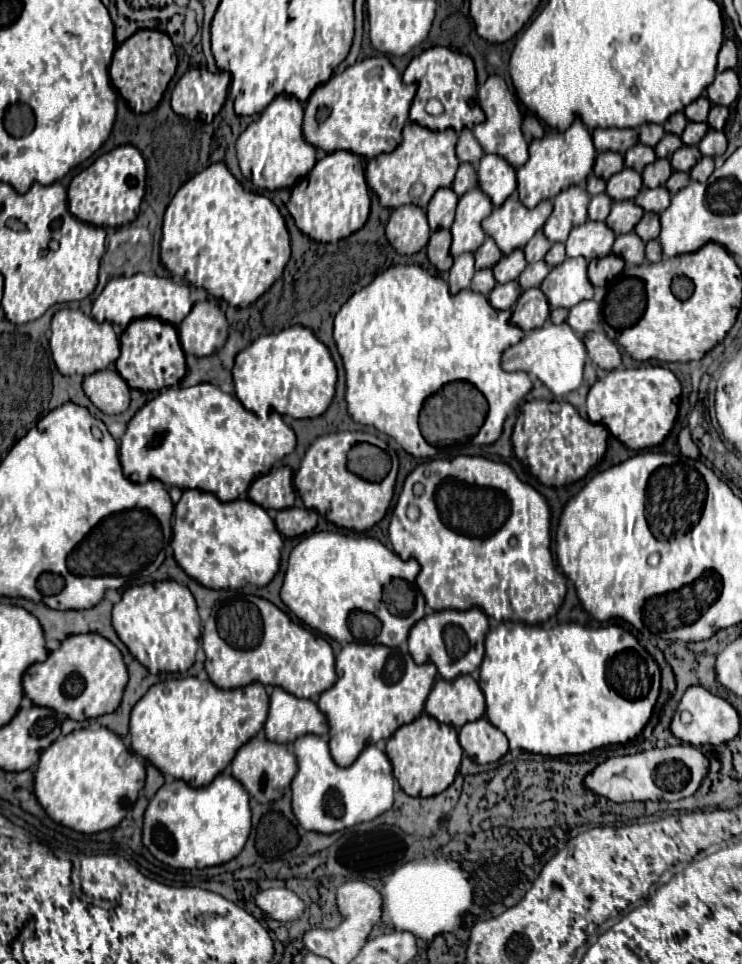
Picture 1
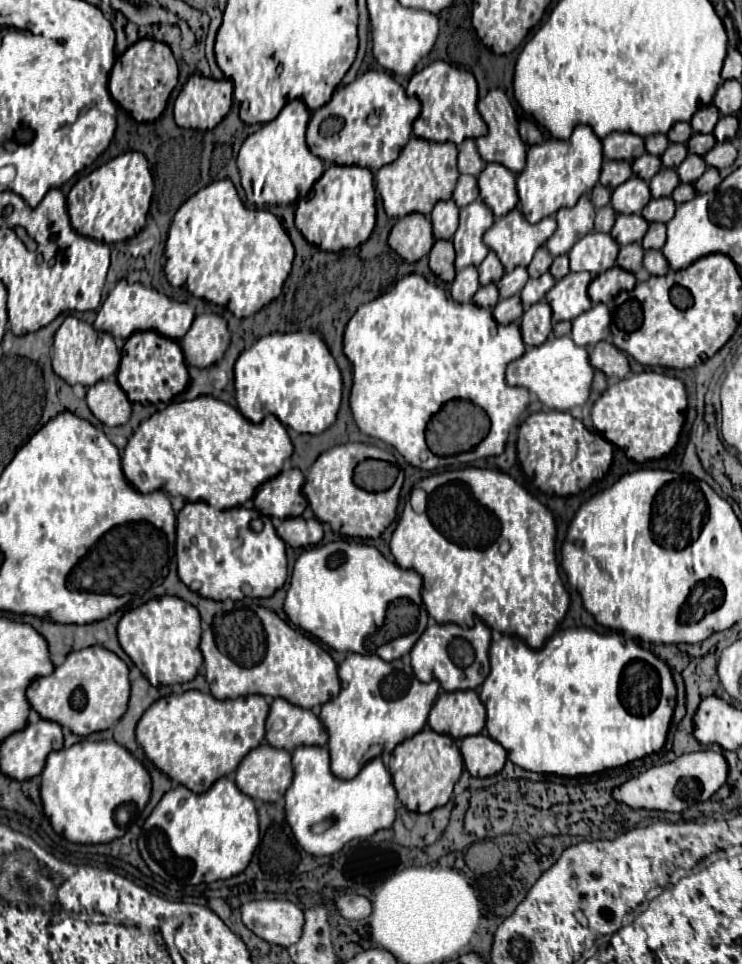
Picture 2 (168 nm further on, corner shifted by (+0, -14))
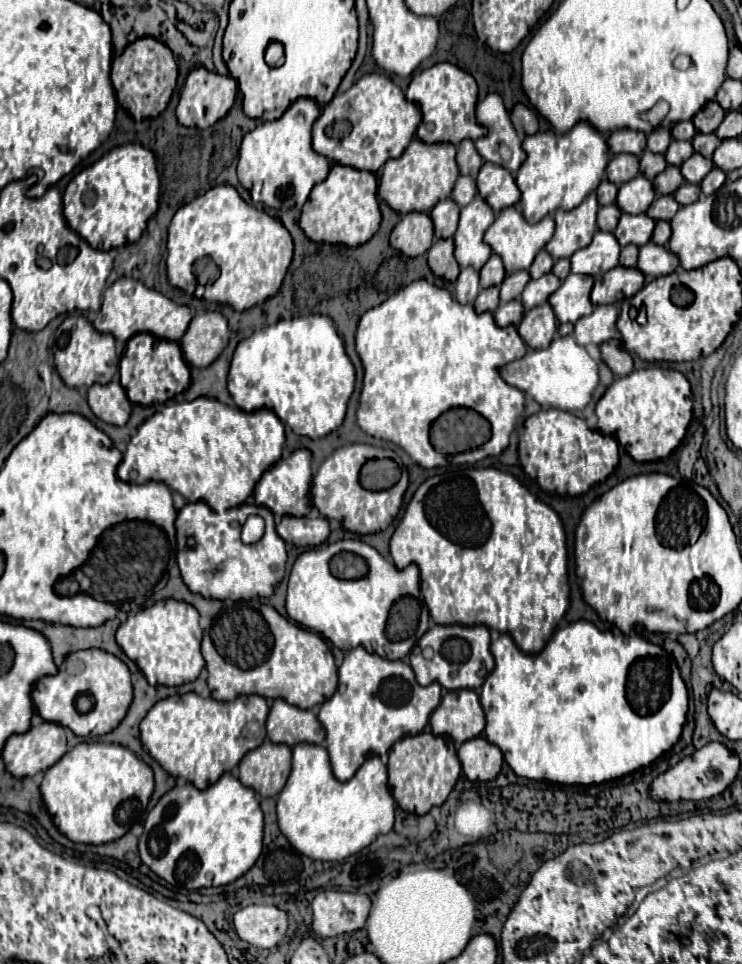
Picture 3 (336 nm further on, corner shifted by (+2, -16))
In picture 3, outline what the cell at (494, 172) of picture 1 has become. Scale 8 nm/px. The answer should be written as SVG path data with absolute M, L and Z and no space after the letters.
M484 162L476 180L478 180L478 194L490 204L490 208L496 214L520 200L514 176L502 166Z

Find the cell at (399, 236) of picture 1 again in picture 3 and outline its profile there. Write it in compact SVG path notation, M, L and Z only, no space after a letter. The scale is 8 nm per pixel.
M410 212L400 218L394 226L390 244L394 250L402 252L408 258L422 256L432 246L432 220L430 214L424 212Z

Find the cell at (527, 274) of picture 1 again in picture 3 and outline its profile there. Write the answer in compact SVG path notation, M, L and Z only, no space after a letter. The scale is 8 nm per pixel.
M546 274L546 276L542 276L542 278L538 278L538 280L530 280L530 282L526 284L520 300L522 300L524 308L530 310L530 308L546 302L548 296L550 296L558 286L560 286L560 280L558 280L554 274Z

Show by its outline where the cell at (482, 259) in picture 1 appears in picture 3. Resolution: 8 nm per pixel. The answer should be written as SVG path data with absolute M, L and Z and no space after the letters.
M492 254L490 260L480 270L480 284L482 288L490 288L490 286L500 286L502 280L504 280L502 260L498 254Z

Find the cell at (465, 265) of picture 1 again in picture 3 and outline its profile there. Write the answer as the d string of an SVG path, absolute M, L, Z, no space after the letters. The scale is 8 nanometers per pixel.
M462 268L456 280L456 300L460 304L472 304L480 292L478 272L474 268Z

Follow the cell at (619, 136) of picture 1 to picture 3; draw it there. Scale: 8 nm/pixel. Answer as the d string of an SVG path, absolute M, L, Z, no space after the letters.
M616 130L608 136L608 146L612 154L634 154L642 156L646 150L646 134L634 132L634 130Z

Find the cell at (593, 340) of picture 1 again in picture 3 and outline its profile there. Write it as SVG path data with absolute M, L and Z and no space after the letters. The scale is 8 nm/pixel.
M608 340L600 346L600 354L602 360L608 364L608 368L616 374L616 376L626 376L632 372L634 364L632 364L632 356L622 348L622 344L618 340Z

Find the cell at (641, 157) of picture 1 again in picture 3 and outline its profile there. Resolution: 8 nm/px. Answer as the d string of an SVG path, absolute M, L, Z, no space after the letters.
M646 150L640 156L640 174L646 176L648 180L654 180L656 174L660 174L666 168L666 160L662 154L654 154L650 150Z

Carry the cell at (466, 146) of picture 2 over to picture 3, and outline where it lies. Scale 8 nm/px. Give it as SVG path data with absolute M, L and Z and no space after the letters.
M464 140L464 142L458 146L456 162L458 162L460 174L468 174L468 176L472 176L472 178L478 176L478 170L480 170L480 166L482 166L482 158L480 158L478 150L474 148L474 142L472 142L472 140Z

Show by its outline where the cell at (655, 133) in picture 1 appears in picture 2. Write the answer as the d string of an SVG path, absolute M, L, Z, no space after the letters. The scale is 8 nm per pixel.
M652 134L646 138L646 150L654 156L660 156L668 148L668 136L666 134Z

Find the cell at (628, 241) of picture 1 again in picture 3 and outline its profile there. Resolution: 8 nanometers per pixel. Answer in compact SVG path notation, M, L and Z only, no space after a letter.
M634 244L624 246L622 254L620 254L620 264L628 266L628 268L636 268L636 262L638 262L638 246L634 246Z

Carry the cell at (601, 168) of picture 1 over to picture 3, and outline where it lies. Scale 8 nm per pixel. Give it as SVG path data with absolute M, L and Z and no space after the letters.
M630 154L614 156L606 166L606 178L616 186L624 184L626 180L632 180L636 174L638 174L638 158Z

